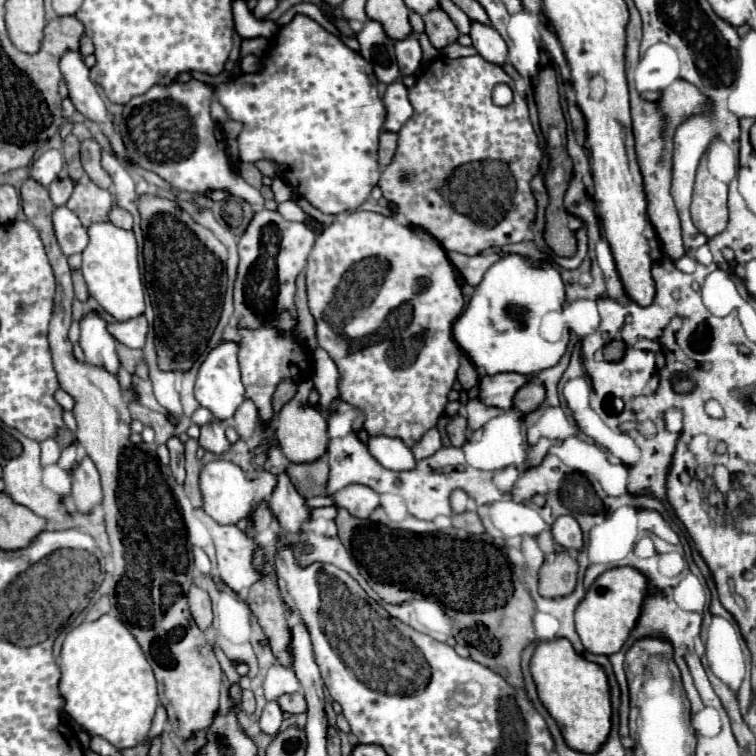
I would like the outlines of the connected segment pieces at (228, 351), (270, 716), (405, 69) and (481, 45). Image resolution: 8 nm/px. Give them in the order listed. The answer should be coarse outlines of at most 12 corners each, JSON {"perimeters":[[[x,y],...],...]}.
{"perimeters":[[[222,340],[202,362],[196,400],[218,420],[244,400],[238,344]],[[276,700],[262,710],[258,726],[276,736],[282,726],[282,710]],[[418,40],[396,42],[402,78],[416,74],[422,60]],[[472,22],[470,38],[482,58],[496,66],[508,46],[492,26]]]}

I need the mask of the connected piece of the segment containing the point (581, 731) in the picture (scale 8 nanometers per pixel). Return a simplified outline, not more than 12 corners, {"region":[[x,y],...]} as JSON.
{"region":[[566,638],[530,672],[566,744],[598,752],[612,730],[604,668]]}

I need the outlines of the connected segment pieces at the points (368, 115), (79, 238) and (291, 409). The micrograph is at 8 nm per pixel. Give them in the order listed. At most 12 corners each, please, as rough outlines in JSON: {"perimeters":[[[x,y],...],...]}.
{"perimeters":[[[296,14],[216,86],[240,160],[324,214],[378,184],[372,66]],[[54,208],[54,232],[66,256],[86,248],[88,234],[74,212]],[[312,380],[280,410],[276,440],[290,462],[328,448],[326,418],[308,404]]]}

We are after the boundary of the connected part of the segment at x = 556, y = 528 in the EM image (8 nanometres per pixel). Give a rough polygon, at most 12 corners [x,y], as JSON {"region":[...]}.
{"region":[[560,516],[552,526],[554,540],[580,552],[584,534],[572,516]]}

